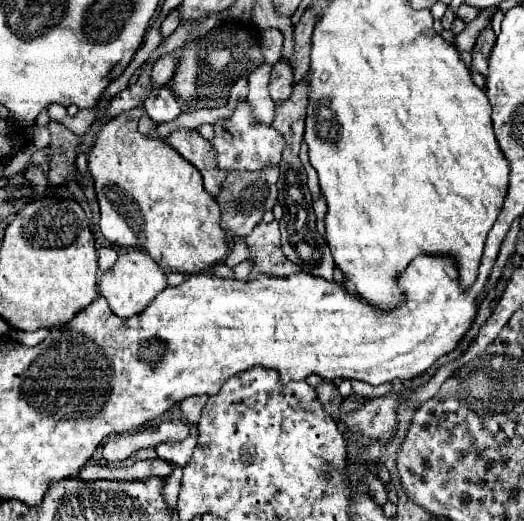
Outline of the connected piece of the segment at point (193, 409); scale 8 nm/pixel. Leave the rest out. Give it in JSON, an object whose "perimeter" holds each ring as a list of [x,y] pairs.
{"perimeter":[[[192,396],[192,398],[186,398],[184,402],[180,402],[184,418],[192,424],[198,424],[198,418],[200,418],[200,412],[202,412],[206,400],[208,400],[208,396]]]}

